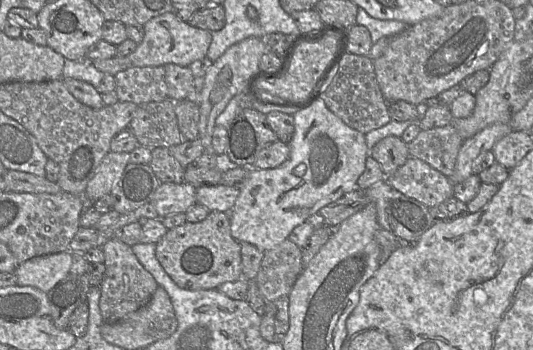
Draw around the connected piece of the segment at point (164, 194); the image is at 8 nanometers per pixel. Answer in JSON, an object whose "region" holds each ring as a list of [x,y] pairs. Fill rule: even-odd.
{"region":[[[186,182],[160,183],[149,203],[155,207],[158,218],[186,213],[196,204],[196,187]]]}

